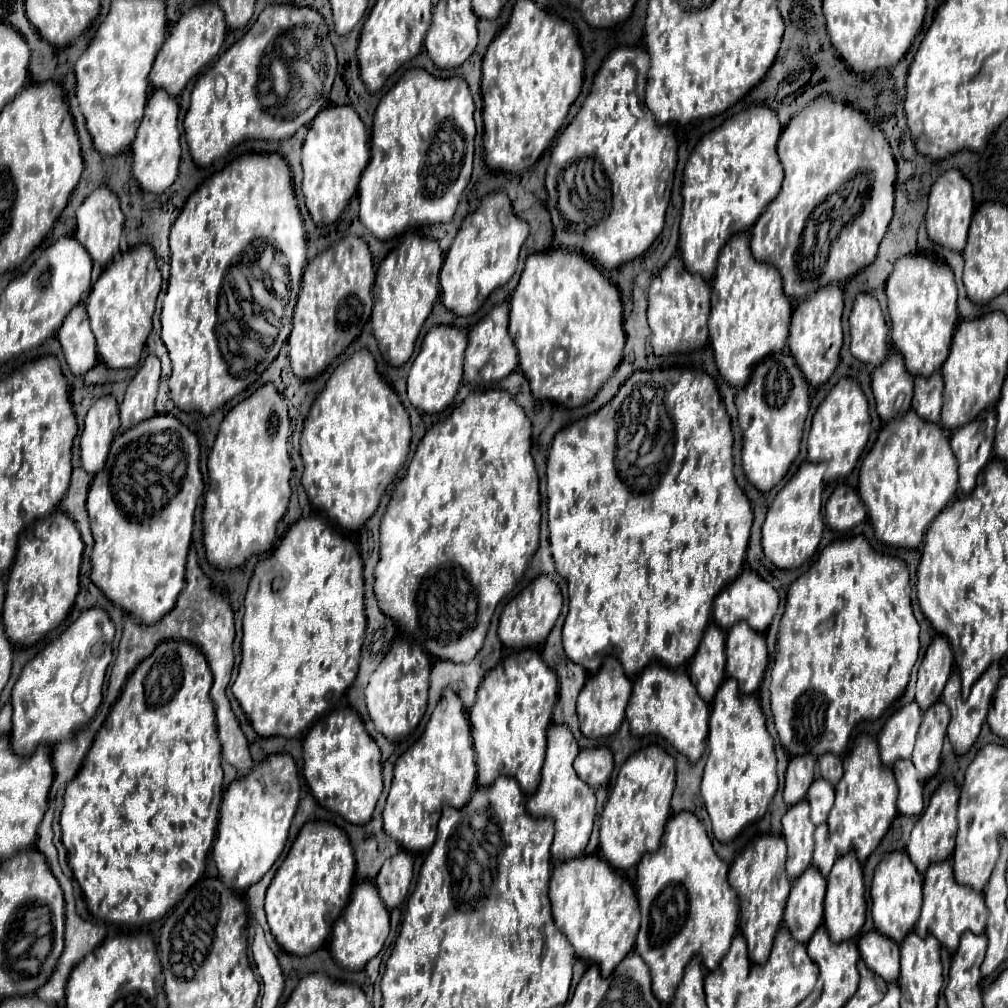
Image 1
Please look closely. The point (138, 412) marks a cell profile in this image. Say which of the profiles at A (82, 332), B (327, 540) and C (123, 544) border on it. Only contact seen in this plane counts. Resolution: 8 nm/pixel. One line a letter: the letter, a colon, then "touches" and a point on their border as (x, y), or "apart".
A: apart
B: apart
C: touches (138, 423)

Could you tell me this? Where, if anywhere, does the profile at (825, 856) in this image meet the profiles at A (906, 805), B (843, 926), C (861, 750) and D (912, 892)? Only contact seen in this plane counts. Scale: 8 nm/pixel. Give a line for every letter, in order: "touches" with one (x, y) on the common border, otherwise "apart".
A: apart
B: touches (833, 866)
C: touches (830, 838)
D: apart

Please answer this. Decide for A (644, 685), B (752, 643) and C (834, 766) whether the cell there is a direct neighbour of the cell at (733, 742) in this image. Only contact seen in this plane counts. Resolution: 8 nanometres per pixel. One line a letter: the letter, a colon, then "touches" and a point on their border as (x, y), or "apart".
A: touches (708, 730)
B: touches (737, 683)
C: apart

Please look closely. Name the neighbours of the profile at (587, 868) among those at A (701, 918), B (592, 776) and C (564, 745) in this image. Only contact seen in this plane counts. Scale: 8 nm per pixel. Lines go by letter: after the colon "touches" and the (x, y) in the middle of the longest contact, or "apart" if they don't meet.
A: touches (639, 913)
B: apart
C: touches (568, 859)

